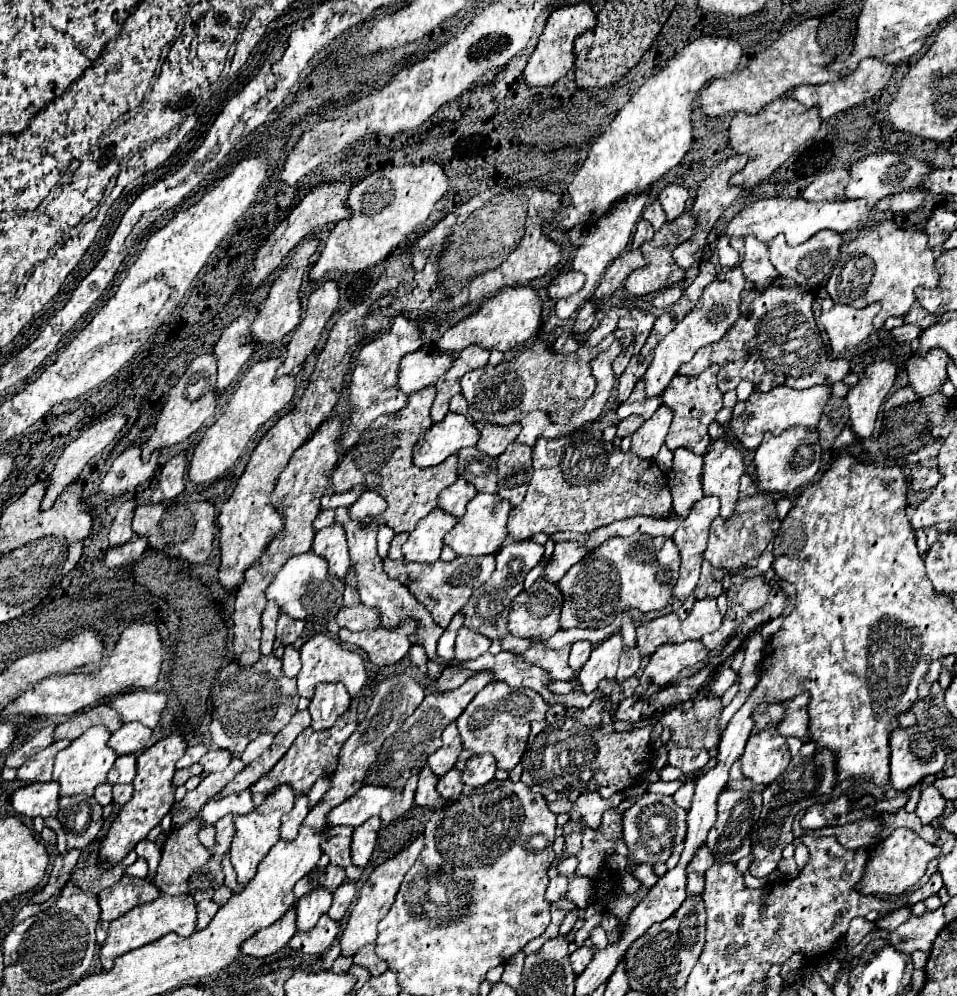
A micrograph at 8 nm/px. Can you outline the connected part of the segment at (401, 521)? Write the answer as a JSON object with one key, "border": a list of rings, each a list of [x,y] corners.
{"border":[[[428,386],[416,394],[410,394],[408,406],[400,412],[376,418],[358,438],[356,446],[346,452],[344,460],[332,474],[332,486],[336,492],[346,492],[360,484],[368,484],[372,490],[376,490],[388,502],[382,518],[396,534],[412,532],[418,520],[438,506],[440,492],[458,478],[458,456],[450,456],[442,464],[426,470],[420,470],[412,464],[412,448],[416,446],[420,434],[432,426],[430,406],[434,394],[436,388]]]}

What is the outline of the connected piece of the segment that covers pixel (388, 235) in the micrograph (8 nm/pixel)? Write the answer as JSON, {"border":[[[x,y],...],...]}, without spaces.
{"border":[[[436,162],[418,166],[388,166],[366,176],[348,196],[352,216],[336,224],[322,248],[320,260],[310,270],[310,278],[320,280],[324,274],[332,272],[360,272],[388,258],[390,252],[394,252],[400,242],[416,230],[416,226],[426,222],[434,204],[448,188],[448,176]]]}

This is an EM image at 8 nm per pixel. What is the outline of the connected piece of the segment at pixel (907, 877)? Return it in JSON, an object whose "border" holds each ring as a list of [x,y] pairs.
{"border":[[[898,828],[872,850],[870,862],[866,864],[866,872],[862,880],[858,882],[858,890],[862,894],[878,894],[886,898],[900,896],[924,876],[928,862],[938,856],[940,856],[938,846],[928,844],[926,840],[922,840],[918,834],[914,834],[908,828]]]}

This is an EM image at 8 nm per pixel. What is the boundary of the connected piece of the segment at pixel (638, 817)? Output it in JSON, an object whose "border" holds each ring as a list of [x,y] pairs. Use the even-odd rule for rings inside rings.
{"border":[[[644,794],[630,810],[624,812],[624,842],[640,864],[666,862],[680,842],[686,838],[686,810],[676,806],[672,796]]]}

